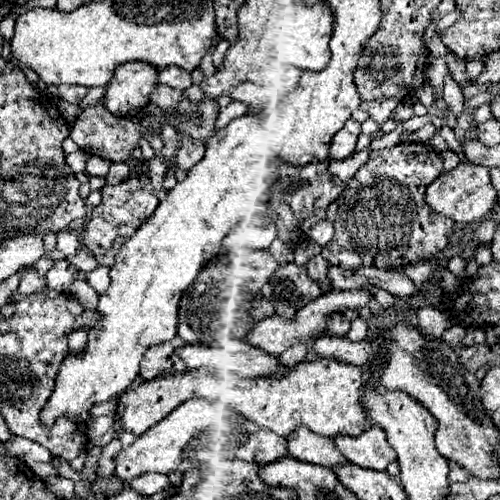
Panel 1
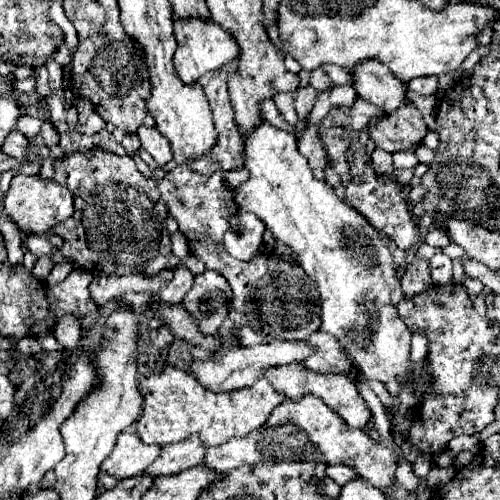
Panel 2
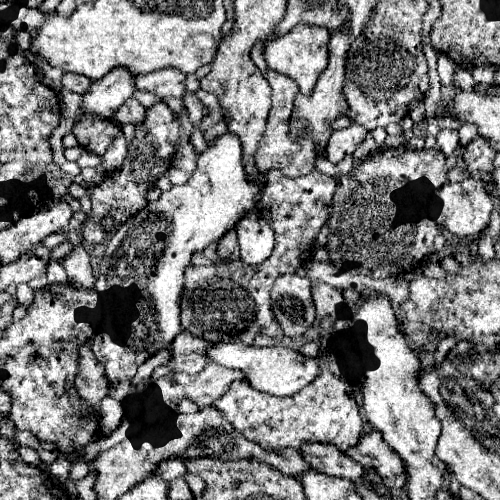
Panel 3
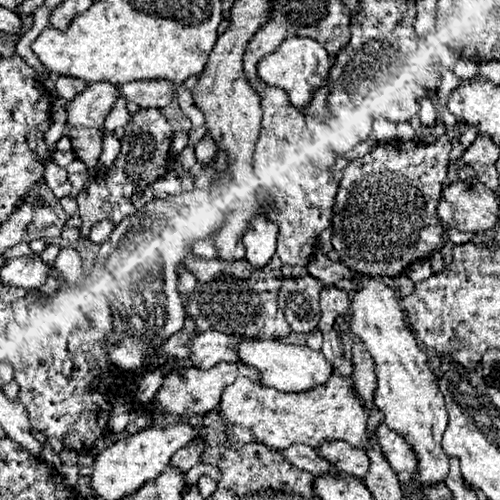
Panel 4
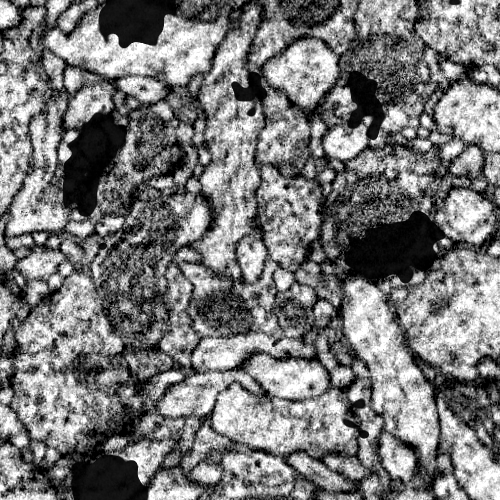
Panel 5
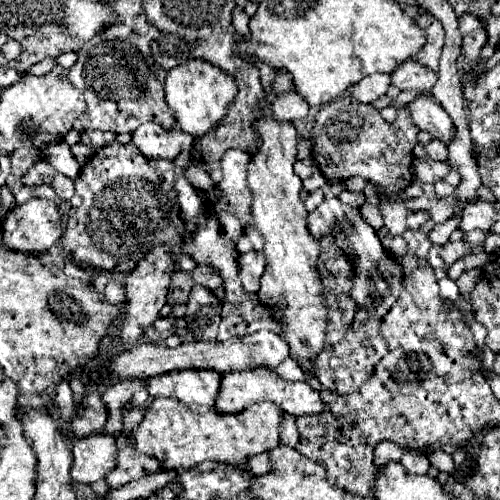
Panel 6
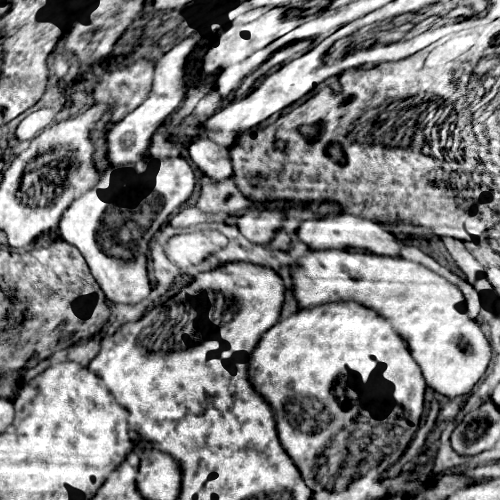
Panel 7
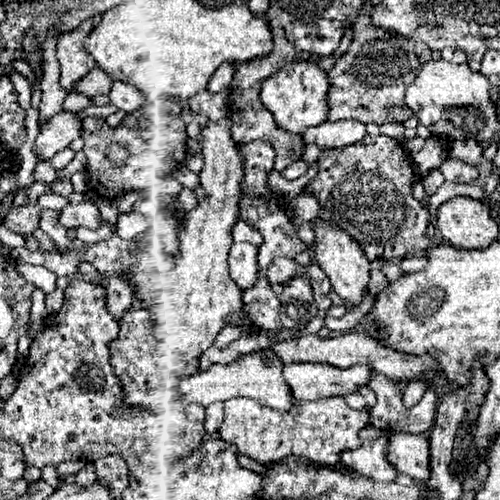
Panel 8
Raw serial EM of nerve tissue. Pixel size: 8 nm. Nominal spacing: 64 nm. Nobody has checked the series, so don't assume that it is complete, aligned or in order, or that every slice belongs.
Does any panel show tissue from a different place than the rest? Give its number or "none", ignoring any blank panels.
7

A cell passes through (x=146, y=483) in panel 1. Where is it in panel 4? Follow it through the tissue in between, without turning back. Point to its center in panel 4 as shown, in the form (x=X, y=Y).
(x=185, y=459)

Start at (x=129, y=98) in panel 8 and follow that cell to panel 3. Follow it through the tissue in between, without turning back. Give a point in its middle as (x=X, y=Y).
(x=168, y=83)

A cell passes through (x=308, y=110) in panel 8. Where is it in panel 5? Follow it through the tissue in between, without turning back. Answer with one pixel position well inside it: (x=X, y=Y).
(x=307, y=71)

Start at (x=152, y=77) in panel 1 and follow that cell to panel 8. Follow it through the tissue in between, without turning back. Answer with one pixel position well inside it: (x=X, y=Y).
(x=57, y=133)

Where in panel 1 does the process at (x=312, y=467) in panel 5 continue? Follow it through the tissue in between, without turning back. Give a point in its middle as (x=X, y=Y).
(x=201, y=437)

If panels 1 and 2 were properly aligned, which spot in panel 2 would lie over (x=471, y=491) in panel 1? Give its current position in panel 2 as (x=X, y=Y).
(x=29, y=497)

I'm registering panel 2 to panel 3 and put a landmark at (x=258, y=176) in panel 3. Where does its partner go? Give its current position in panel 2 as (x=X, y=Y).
(x=241, y=176)

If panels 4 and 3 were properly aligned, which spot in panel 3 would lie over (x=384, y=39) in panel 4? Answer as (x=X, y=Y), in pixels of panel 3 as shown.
(x=390, y=33)

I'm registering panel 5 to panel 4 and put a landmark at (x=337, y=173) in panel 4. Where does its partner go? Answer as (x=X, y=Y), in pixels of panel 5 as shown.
(x=331, y=179)

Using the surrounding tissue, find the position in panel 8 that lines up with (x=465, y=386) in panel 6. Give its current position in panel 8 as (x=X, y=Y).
(x=35, y=395)

